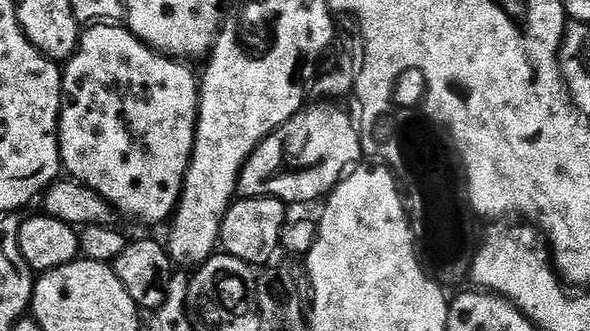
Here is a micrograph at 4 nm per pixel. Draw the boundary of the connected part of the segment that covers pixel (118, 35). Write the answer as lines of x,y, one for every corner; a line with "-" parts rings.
95,24
86,27
81,33
77,51
64,65
61,81
61,163
64,171
80,184
95,190
108,201
114,213
130,216
141,224
161,224
170,219
177,211
177,202
181,199
181,187
185,185
185,172
189,168
189,159
193,156
193,139
197,137
197,114
199,111
199,76
188,68
188,63
172,56
166,56
144,44
133,35
128,27
115,24

